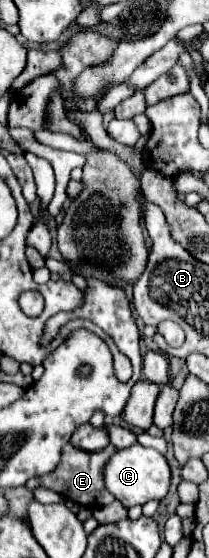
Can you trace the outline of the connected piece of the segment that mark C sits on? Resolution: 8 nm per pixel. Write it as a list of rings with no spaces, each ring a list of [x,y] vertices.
[[[135,444],[131,448],[117,450],[113,458],[105,464],[105,486],[125,508],[131,508],[135,504],[143,506],[149,500],[161,502],[171,486],[171,470],[161,452]]]

